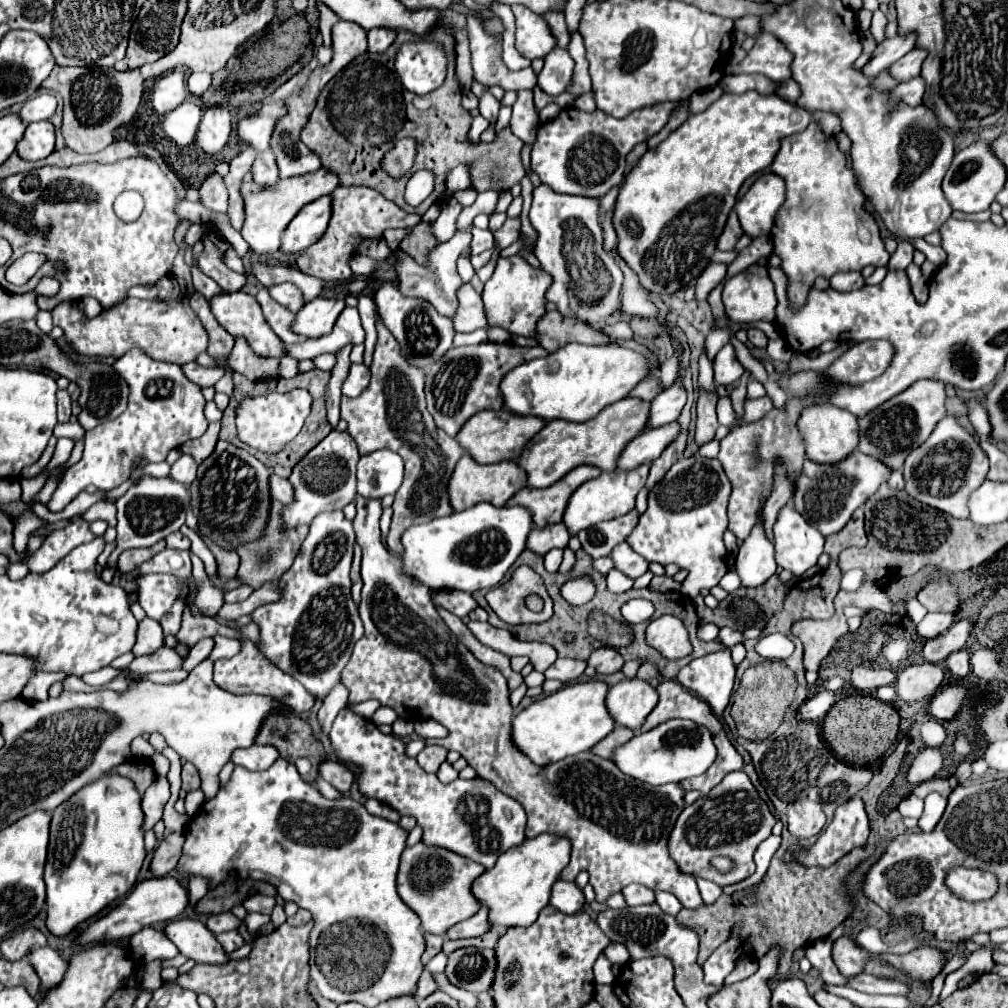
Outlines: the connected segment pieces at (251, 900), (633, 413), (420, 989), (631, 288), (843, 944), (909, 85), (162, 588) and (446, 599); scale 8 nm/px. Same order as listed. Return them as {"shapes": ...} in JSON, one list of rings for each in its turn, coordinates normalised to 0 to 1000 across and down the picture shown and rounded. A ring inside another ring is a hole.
{"shapes":[[[[250,888],[250,890],[246,890],[246,892],[242,892],[242,902],[246,904],[246,906],[250,906],[250,904],[256,904],[256,906],[264,906],[264,908],[268,908],[268,904],[270,904],[270,900],[272,900],[272,896],[274,896],[274,892],[272,890],[266,890],[266,888]]],[[[621,394],[609,400],[609,404],[601,404],[601,408],[597,408],[593,416],[585,416],[585,420],[565,420],[560,416],[544,418],[540,426],[520,443],[518,453],[514,455],[516,463],[520,463],[524,471],[524,483],[544,483],[573,461],[591,461],[597,467],[609,467],[621,441],[641,426],[643,418],[645,398],[631,394]]],[[[419,963],[417,971],[415,971],[415,979],[413,979],[411,989],[417,993],[417,991],[425,989],[425,987],[427,987],[427,985],[431,985],[431,983],[433,983],[433,975],[431,975],[429,967],[427,967],[425,963]]],[[[609,249],[607,251],[609,259],[615,263],[617,271],[619,271],[619,285],[617,285],[617,311],[616,313],[622,313],[623,311],[629,311],[629,313],[655,313],[653,311],[653,305],[647,301],[645,297],[645,291],[637,285],[633,273],[629,273],[623,265],[621,265],[621,259]]],[[[835,930],[835,932],[827,934],[825,951],[827,951],[831,963],[837,969],[849,969],[849,967],[853,967],[865,949],[867,949],[865,943],[853,939],[843,930]]],[[[907,76],[899,82],[893,82],[885,92],[889,98],[895,98],[901,104],[911,104],[915,102],[917,90],[919,90],[919,80],[915,76]]],[[[137,570],[135,586],[139,602],[157,616],[177,594],[177,576],[171,570]]],[[[437,586],[437,588],[429,590],[429,596],[435,598],[435,600],[438,600],[440,604],[448,606],[454,612],[464,610],[474,600],[468,594],[468,590],[466,588],[460,588],[460,586]]]]}

